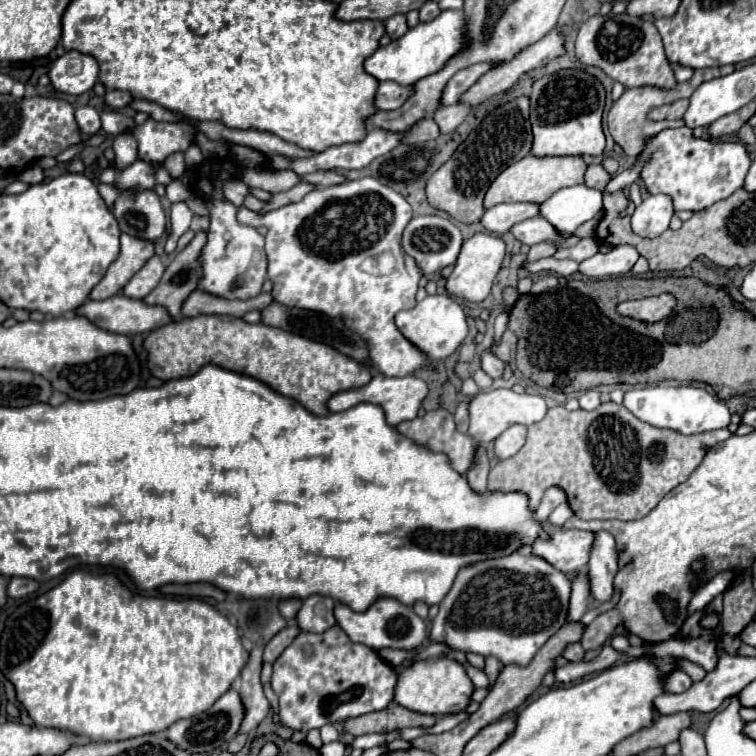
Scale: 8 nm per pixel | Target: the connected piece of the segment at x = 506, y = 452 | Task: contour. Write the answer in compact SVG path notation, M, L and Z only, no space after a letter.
M511 426L507 428L497 440L495 440L495 456L505 460L509 456L513 456L515 452L521 450L523 442L525 442L525 434L527 434L527 428L525 426Z

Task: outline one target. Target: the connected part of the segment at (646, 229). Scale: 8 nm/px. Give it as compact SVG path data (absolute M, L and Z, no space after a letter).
M651 194L647 196L631 216L633 232L645 238L655 238L669 228L669 220L673 216L673 202L667 194Z

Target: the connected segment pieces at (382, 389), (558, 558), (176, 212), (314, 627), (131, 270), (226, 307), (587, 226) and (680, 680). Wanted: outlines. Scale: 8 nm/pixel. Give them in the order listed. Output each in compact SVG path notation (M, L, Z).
M375 374L373 380L367 384L367 386L361 386L361 388L355 388L355 390L345 390L345 392L339 392L335 394L331 400L329 400L329 410L331 412L341 412L341 410L347 410L355 404L361 404L361 402L371 402L371 404L379 404L383 410L385 410L385 416L387 416L387 422L391 426L397 426L405 420L413 420L421 408L421 402L423 398L427 396L429 388L427 384L417 378L417 376L403 376L403 378L389 378L385 374Z
M543 522L543 526L549 532L551 540L537 540L533 544L533 554L545 558L565 574L583 570L589 562L595 534L585 530L563 530L559 526L551 526L549 522Z
M177 202L177 204L171 206L171 234L169 234L167 244L165 244L165 254L167 256L175 250L179 236L189 228L191 216L193 216L193 212L187 208L185 202Z
M309 596L303 600L303 606L297 614L297 624L305 632L323 632L337 624L333 616L335 600L327 596Z
M121 234L121 254L109 266L103 280L91 290L91 300L105 300L123 290L123 286L131 280L131 276L143 268L143 264L155 254L155 244L151 240L133 238L129 234Z
M195 290L183 304L183 316L193 318L201 314L227 314L227 316L241 318L243 314L251 310L263 310L271 302L273 302L271 294L265 294L265 292L243 302L227 302L225 298L215 298L213 294L207 294L205 290Z
M603 210L595 216L595 218L591 218L589 222L585 222L585 224L581 224L573 234L567 234L567 232L561 232L559 236L561 238L569 238L569 236L577 236L577 238L589 238L589 236L593 236L595 234L595 228L597 228L597 224L601 222L601 218L603 218Z
M673 670L671 674L665 674L663 678L661 678L661 682L663 682L663 686L665 686L665 690L667 692L675 692L675 694L679 694L679 692L685 692L691 684L693 684L693 680L689 678L689 674L685 674L683 670Z

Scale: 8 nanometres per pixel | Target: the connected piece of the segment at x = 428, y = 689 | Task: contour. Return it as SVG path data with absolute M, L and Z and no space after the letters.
M439 656L437 660L425 660L411 664L399 672L399 682L395 688L395 702L403 708L409 708L419 714L431 714L431 716L441 716L441 714L451 714L451 712L461 712L471 704L471 694L475 686L465 674L463 666L451 658Z

